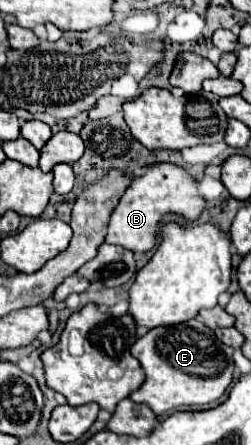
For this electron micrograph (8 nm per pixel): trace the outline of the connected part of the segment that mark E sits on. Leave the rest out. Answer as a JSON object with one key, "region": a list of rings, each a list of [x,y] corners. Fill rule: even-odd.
{"region":[[[199,318],[177,326],[161,326],[149,330],[131,346],[131,354],[143,366],[147,380],[129,398],[147,404],[153,412],[163,416],[169,410],[193,404],[209,404],[225,394],[233,382],[233,348],[217,340]]]}

